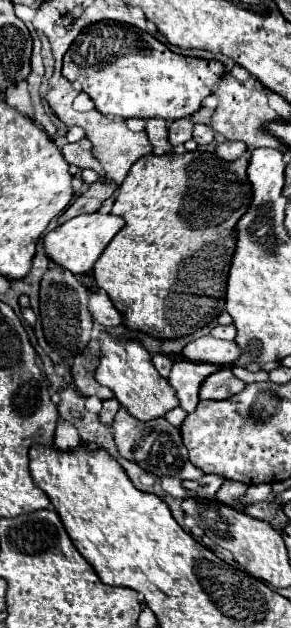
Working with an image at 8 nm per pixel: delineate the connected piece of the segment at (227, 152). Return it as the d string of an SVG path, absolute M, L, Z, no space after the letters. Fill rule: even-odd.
M226 141L216 147L216 155L224 161L234 161L238 157L244 157L246 153L248 153L248 147L242 145L242 141Z

